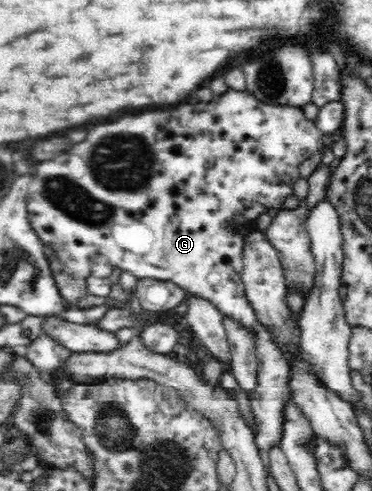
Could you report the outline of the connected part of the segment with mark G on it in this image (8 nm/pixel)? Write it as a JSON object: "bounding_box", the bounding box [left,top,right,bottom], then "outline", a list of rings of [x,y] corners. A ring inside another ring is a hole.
{"bounding_box":[26,88,324,338],"outline":[[[247,88],[245,90],[227,90],[224,94],[215,95],[211,102],[197,104],[179,104],[167,110],[151,110],[151,112],[139,112],[121,116],[107,124],[97,124],[87,132],[85,142],[75,144],[69,152],[63,152],[63,156],[55,156],[55,160],[47,160],[33,166],[33,182],[31,192],[26,198],[27,214],[31,220],[31,226],[40,240],[51,245],[59,257],[59,261],[65,265],[65,271],[75,275],[80,281],[86,281],[90,277],[115,278],[116,273],[127,271],[138,280],[153,278],[154,280],[171,281],[181,287],[189,295],[205,298],[211,301],[221,312],[221,315],[235,324],[241,326],[251,337],[255,338],[258,321],[255,312],[246,298],[242,280],[243,248],[246,236],[255,229],[256,219],[269,209],[281,209],[284,199],[300,191],[299,164],[321,150],[324,142],[324,134],[317,128],[315,121],[309,120],[301,106],[289,104],[269,104],[261,102]],[[205,186],[207,196],[211,192],[219,194],[219,200],[205,200]]]}

